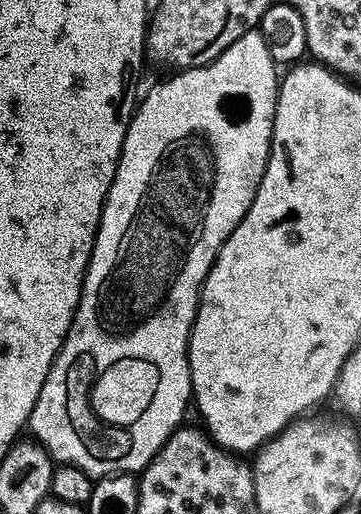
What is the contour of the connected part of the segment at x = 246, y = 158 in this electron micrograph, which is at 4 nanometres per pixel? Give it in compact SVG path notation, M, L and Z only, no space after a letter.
M254 29L243 33L243 37L239 37L239 41L235 41L224 51L219 57L215 57L215 61L211 61L206 67L196 67L190 71L179 71L170 74L169 80L166 83L157 83L145 95L145 100L136 104L132 119L129 120L129 128L123 137L123 149L121 156L117 162L115 169L115 181L111 181L111 189L105 198L103 205L103 213L99 221L99 229L95 237L95 245L93 252L89 258L89 267L85 271L85 286L81 289L81 300L77 306L77 312L73 314L73 324L69 327L69 331L65 334L65 340L61 346L61 352L55 357L55 361L51 365L51 369L47 373L47 377L43 381L43 389L39 393L39 401L35 401L35 409L31 409L31 417L29 418L27 427L31 432L32 438L40 441L45 450L54 461L61 465L78 467L86 471L88 475L94 477L104 477L106 475L115 475L118 473L140 473L145 470L148 463L159 453L159 449L172 437L174 431L182 426L185 415L185 410L190 410L191 400L193 398L193 382L191 381L191 373L189 372L189 334L193 332L193 322L197 316L197 307L201 304L201 286L204 285L206 277L209 275L209 270L213 268L217 261L217 254L227 237L231 237L231 233L239 225L239 221L243 221L243 217L247 213L247 209L251 209L251 201L255 201L255 193L259 189L259 181L263 181L263 173L267 169L267 161L269 160L269 146L272 141L273 122L275 121L276 103L279 84L279 67L274 63L271 53L267 53L267 41L263 41L260 30Z

